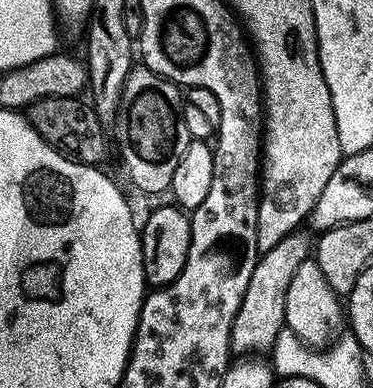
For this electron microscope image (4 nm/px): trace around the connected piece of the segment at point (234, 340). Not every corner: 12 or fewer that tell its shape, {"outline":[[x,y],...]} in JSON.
{"outline":[[298,229],[260,252],[231,325],[238,356],[269,353],[287,288],[315,247]]}

